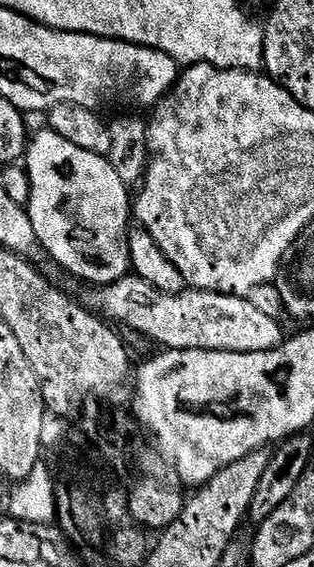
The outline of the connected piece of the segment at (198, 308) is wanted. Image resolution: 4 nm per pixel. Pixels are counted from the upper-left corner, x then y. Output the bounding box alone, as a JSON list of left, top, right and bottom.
[105,276,284,354]

